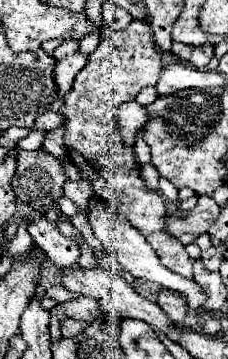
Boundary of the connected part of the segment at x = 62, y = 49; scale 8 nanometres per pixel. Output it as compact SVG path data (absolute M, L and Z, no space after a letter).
M71 38L71 40L65 40L63 46L59 46L59 48L53 52L53 56L55 56L57 60L61 60L65 54L71 54L71 52L77 52L77 50L79 50L79 40Z

